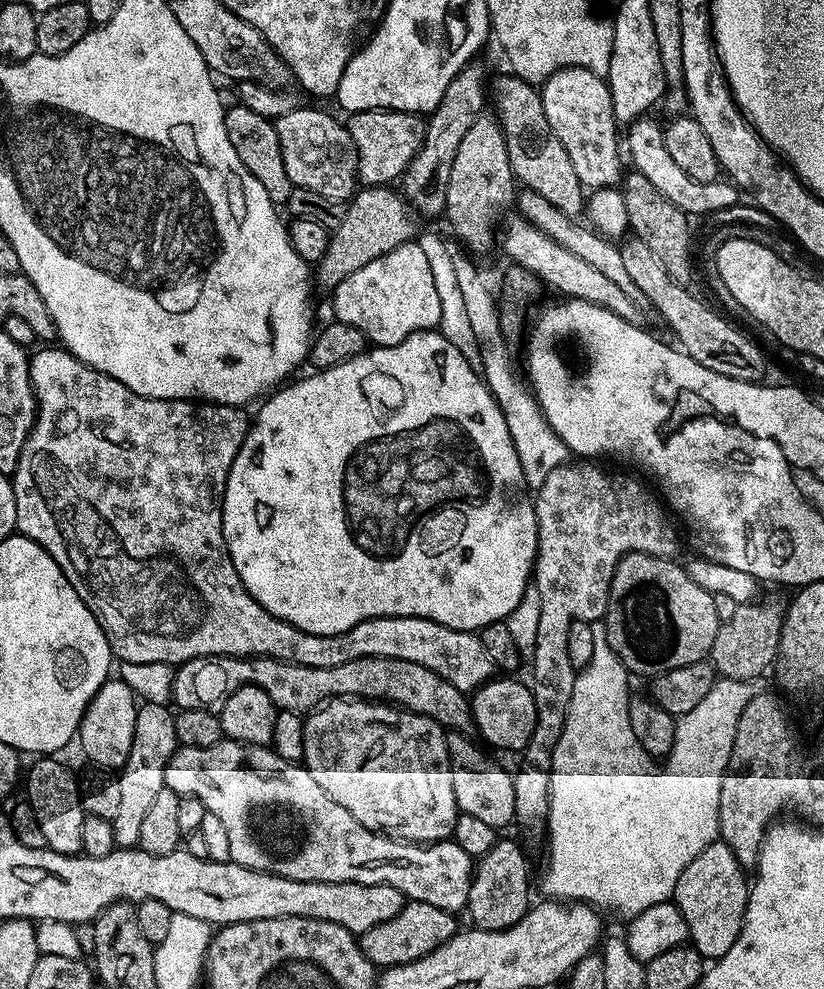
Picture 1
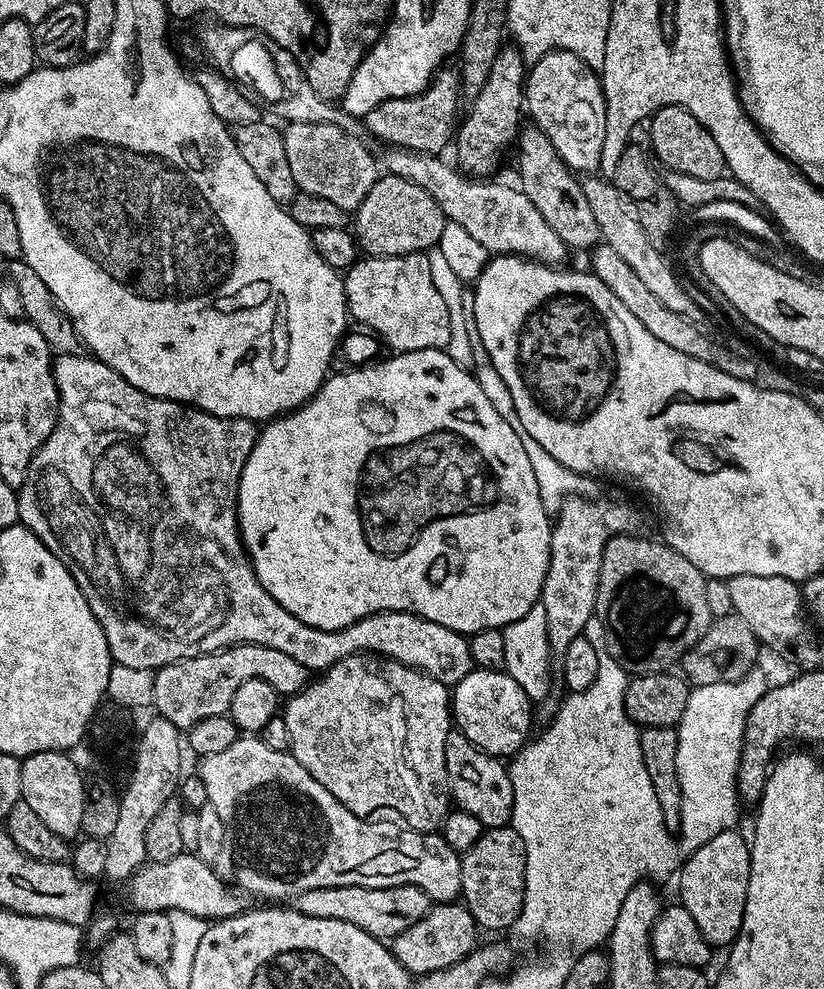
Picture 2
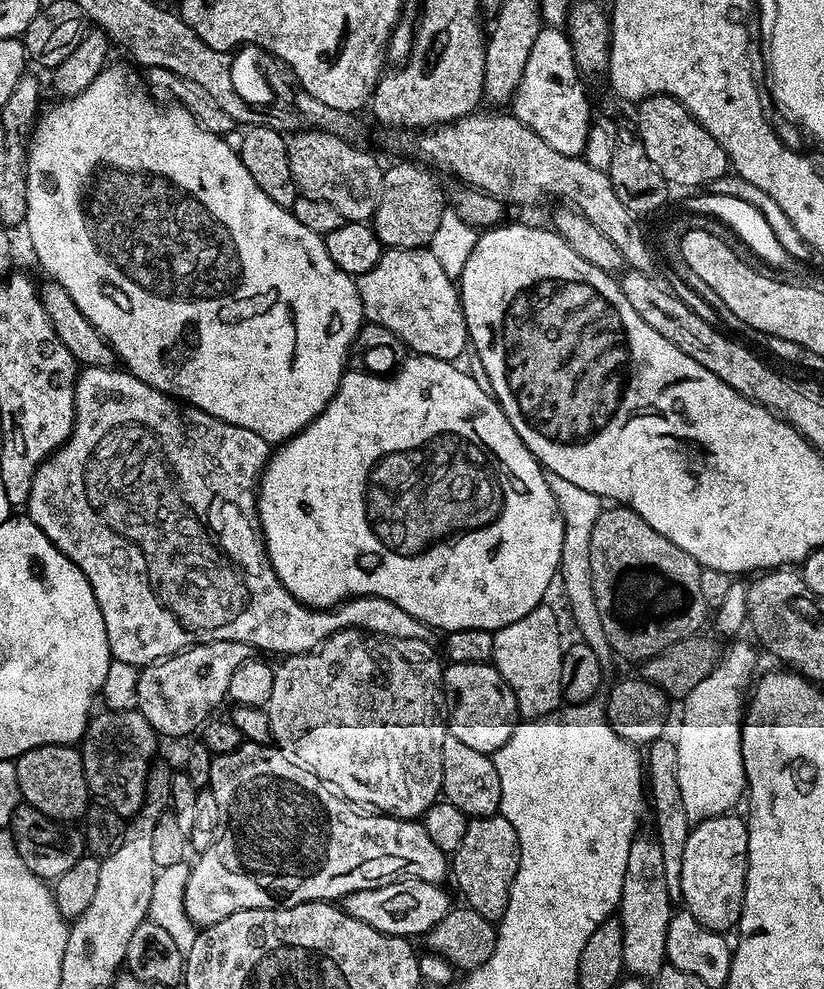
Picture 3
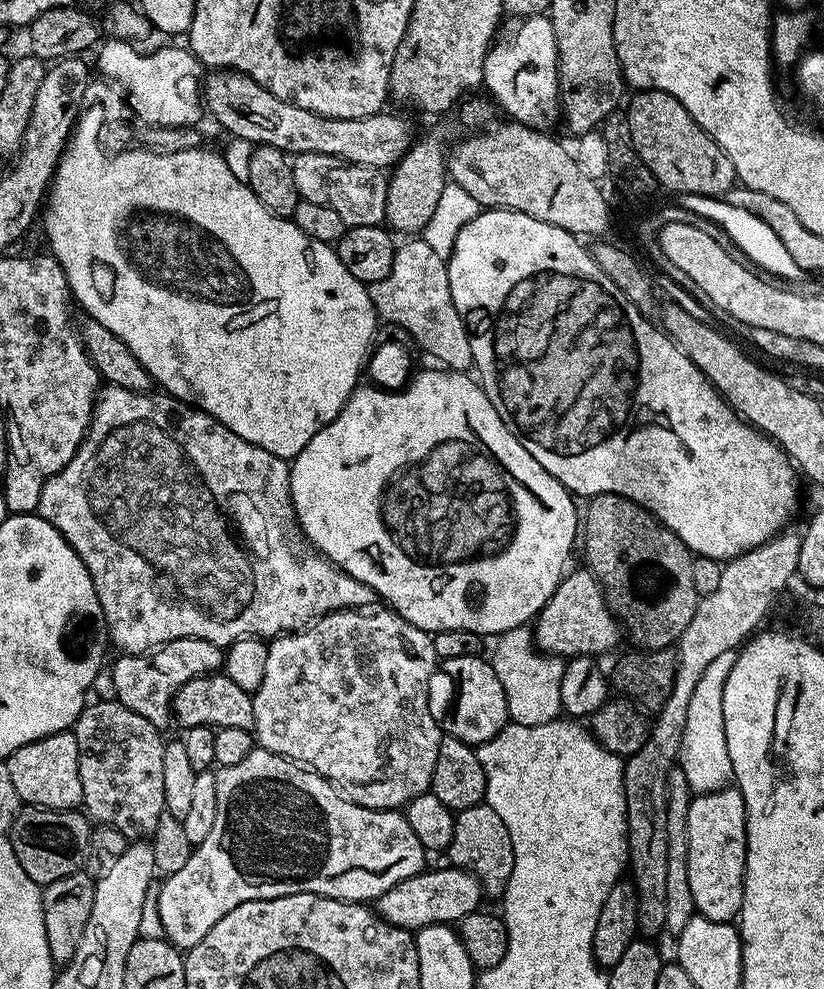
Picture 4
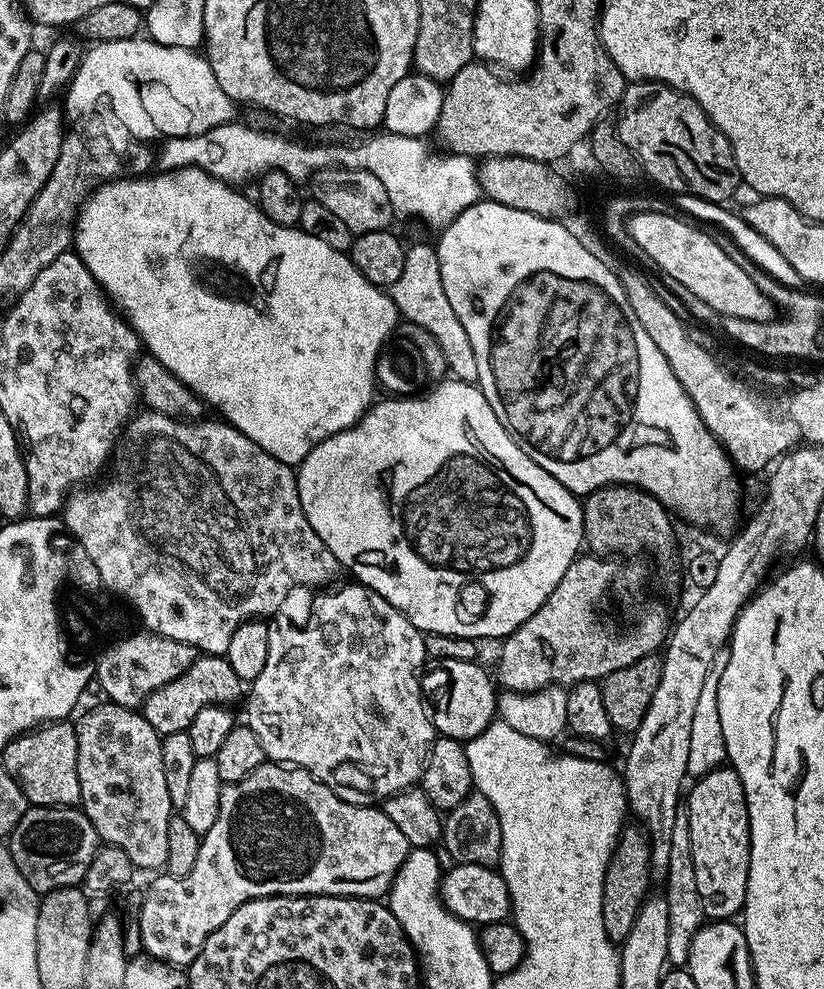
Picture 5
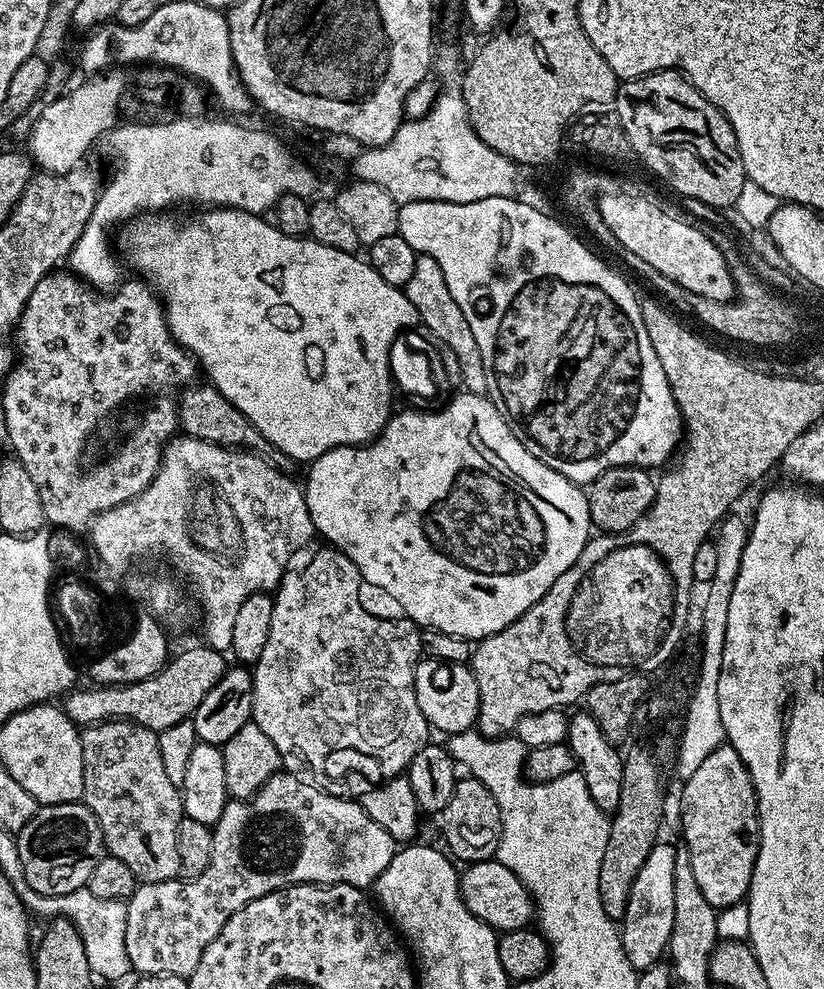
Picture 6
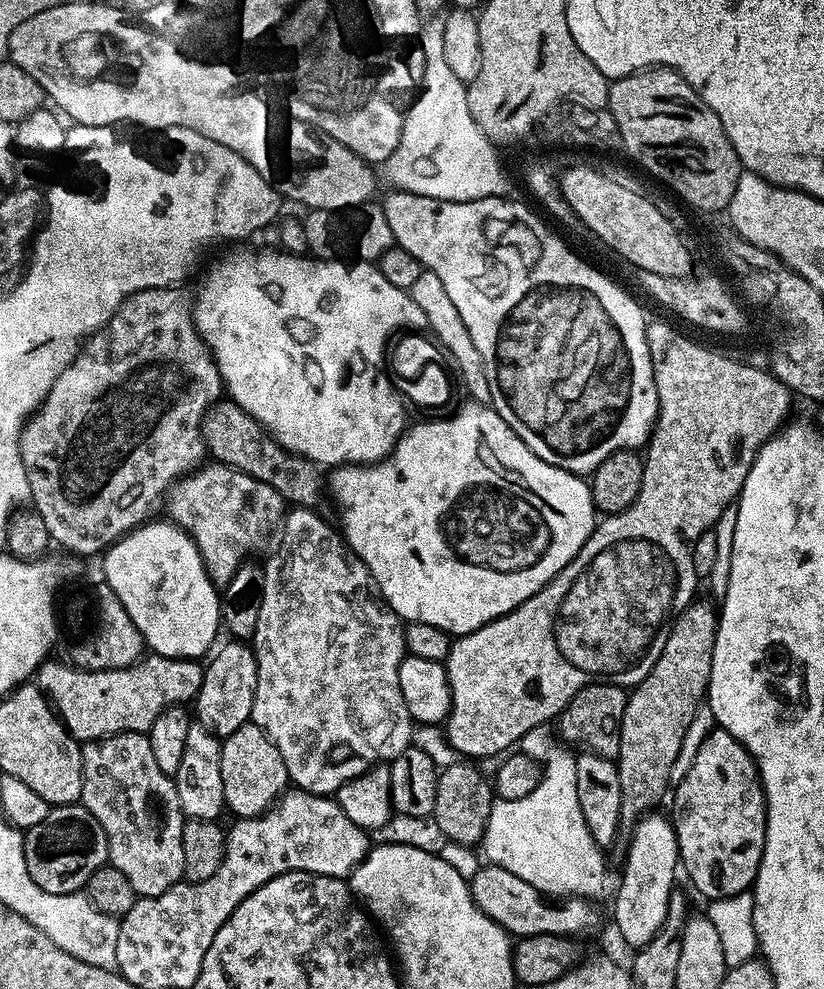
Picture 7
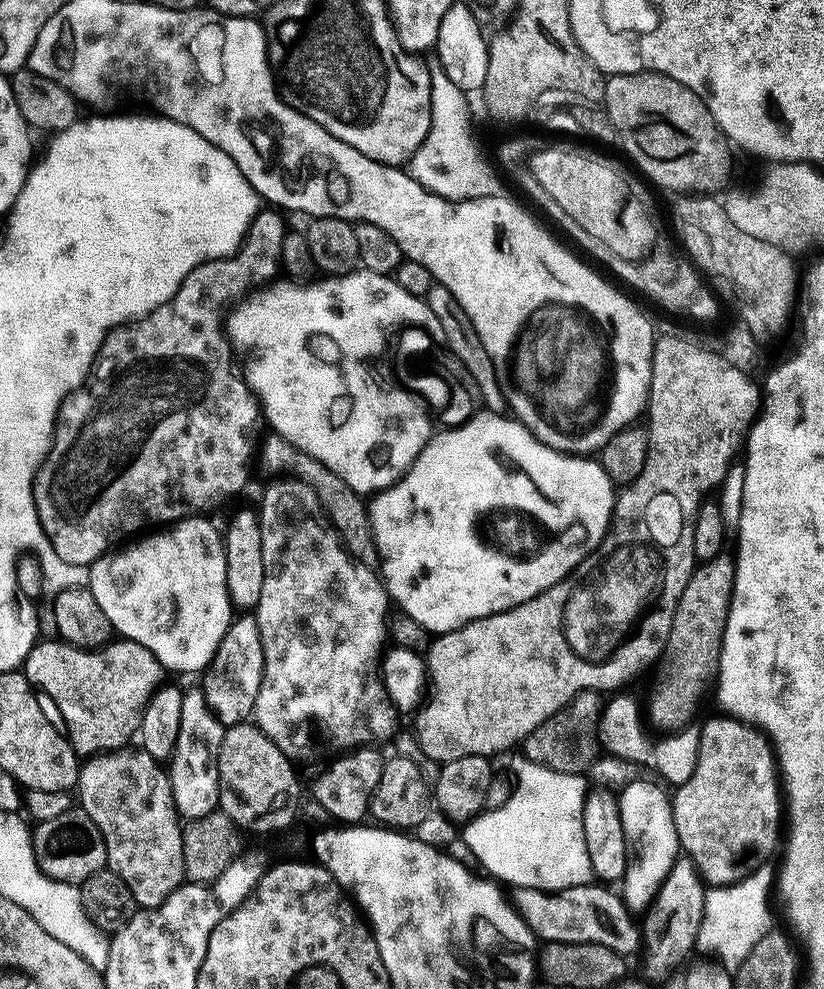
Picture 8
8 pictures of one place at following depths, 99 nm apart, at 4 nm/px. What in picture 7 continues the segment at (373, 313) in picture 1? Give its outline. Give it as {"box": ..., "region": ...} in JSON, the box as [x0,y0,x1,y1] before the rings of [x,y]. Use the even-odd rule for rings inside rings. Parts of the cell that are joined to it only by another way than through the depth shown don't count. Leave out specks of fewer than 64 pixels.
{"box":[410,270,491,405],"region":[[[421,270],[418,274],[418,282],[410,289],[410,295],[414,302],[418,302],[422,314],[426,314],[428,323],[427,331],[433,332],[435,343],[441,348],[450,350],[454,354],[454,362],[460,369],[460,379],[463,387],[473,401],[477,404],[487,405],[491,401],[490,382],[486,382],[486,366],[482,362],[482,354],[478,354],[478,346],[474,346],[474,338],[470,338],[470,330],[466,330],[466,322],[462,322],[462,314],[458,314],[450,294],[446,294],[446,286],[442,286],[442,278],[438,274],[427,270]]]}

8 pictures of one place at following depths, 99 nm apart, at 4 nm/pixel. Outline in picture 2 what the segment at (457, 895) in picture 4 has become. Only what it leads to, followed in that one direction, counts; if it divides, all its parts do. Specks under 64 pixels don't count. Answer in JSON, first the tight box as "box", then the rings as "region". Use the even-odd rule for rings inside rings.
{"box":[294,884,430,938],"region":[[[403,884],[402,886],[390,886],[389,888],[367,888],[366,886],[330,886],[322,890],[306,890],[301,896],[295,897],[294,907],[297,912],[310,914],[310,918],[338,918],[338,922],[354,922],[366,934],[381,938],[391,938],[402,934],[406,926],[414,926],[418,918],[422,918],[428,913],[430,901],[428,895],[413,884]]]}

